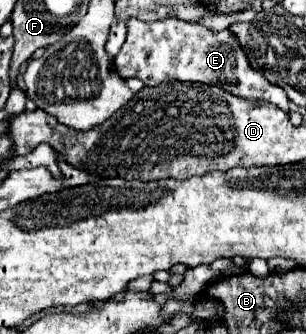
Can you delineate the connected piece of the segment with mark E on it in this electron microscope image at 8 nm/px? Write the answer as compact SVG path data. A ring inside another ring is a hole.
M166 18L160 22L128 20L128 36L114 58L114 66L122 78L138 78L146 86L158 86L162 82L200 82L220 86L238 98L264 100L290 112L286 92L250 68L246 54L242 54L238 42L230 38L228 30L210 32L200 24L182 22L178 18Z

